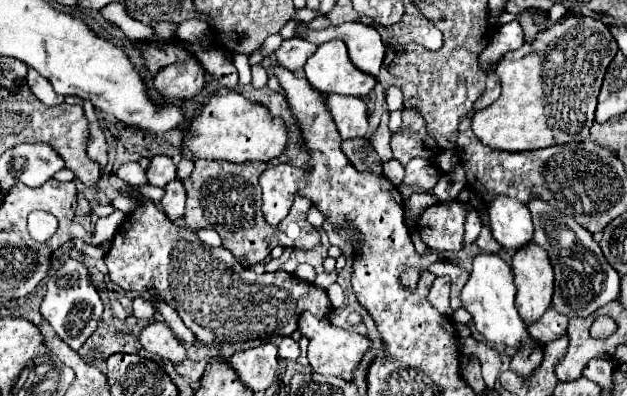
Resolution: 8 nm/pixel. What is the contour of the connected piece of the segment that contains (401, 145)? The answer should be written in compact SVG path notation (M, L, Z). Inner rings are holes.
M403 108L403 122L391 138L393 156L405 166L413 158L437 156L437 142L427 134L425 120L415 108Z

